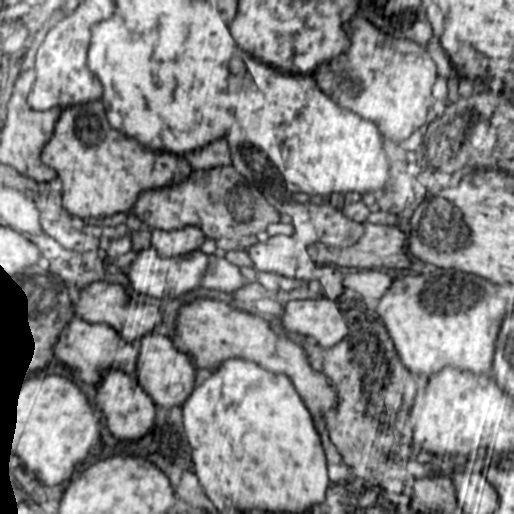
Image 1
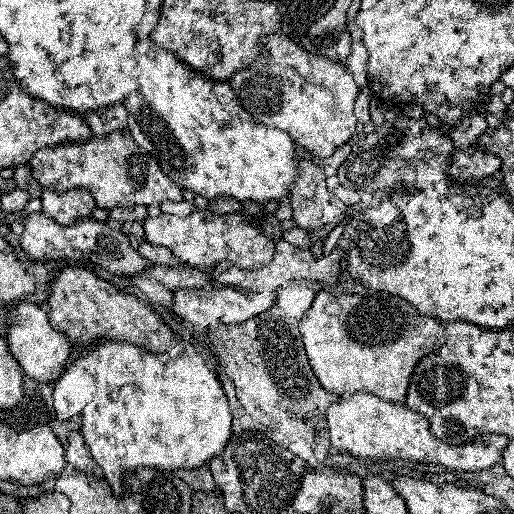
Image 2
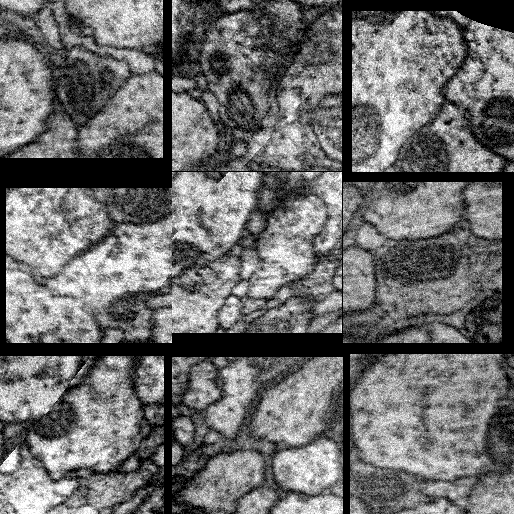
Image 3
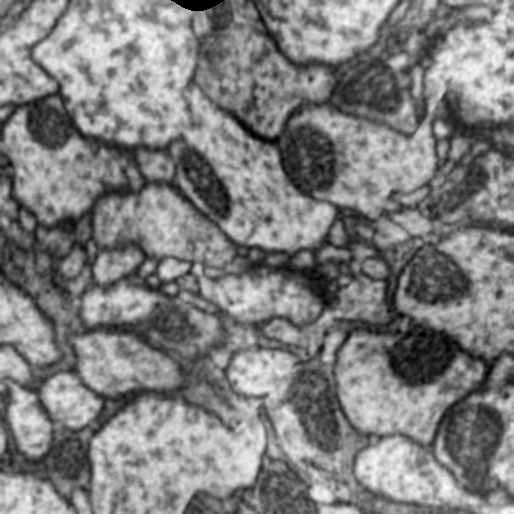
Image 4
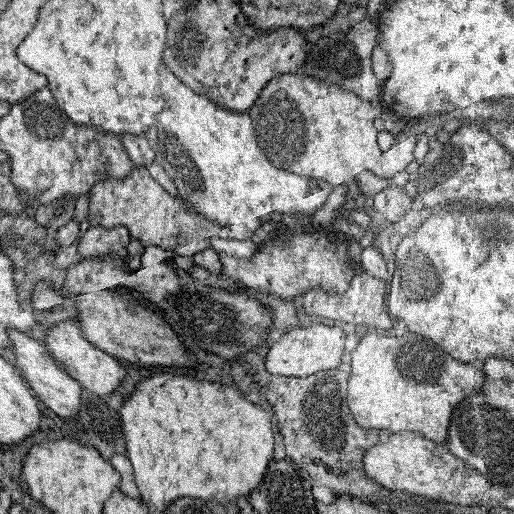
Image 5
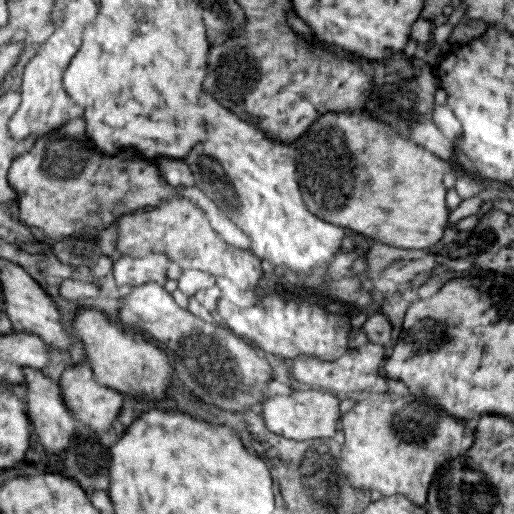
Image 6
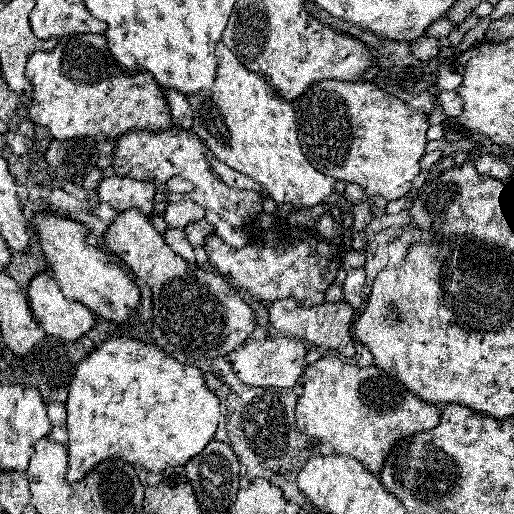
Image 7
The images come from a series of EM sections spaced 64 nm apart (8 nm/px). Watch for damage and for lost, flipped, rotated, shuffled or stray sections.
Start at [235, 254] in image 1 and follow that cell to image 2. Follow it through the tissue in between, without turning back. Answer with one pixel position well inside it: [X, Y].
[132, 229]

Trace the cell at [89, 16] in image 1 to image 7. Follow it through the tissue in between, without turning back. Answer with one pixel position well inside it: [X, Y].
[58, 12]

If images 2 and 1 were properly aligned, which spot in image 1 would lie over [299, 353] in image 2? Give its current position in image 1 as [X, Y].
[382, 332]

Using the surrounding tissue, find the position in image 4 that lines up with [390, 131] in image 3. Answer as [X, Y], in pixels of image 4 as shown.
[447, 314]

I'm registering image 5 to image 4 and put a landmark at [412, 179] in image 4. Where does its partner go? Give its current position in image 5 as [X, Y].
[392, 162]

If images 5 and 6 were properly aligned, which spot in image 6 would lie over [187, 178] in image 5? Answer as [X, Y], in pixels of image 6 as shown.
[230, 209]

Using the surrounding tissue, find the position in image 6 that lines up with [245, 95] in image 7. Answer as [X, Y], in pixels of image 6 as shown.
[240, 139]

